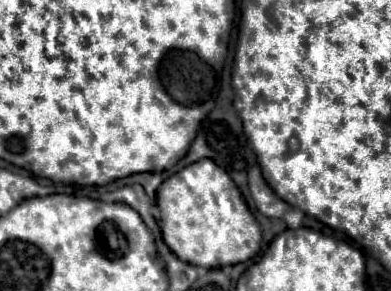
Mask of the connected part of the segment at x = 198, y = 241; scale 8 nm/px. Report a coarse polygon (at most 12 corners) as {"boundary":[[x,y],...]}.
{"boundary":[[212,159],[168,177],[156,199],[178,259],[248,261],[262,231]]}

